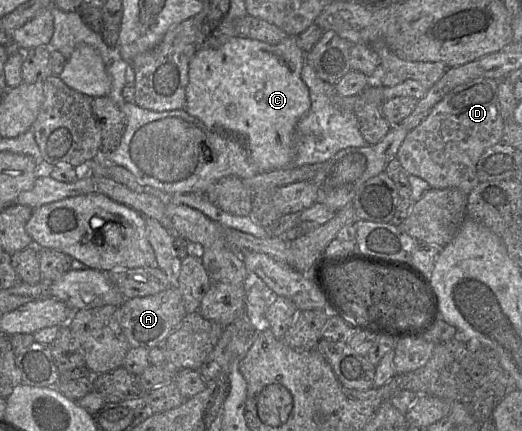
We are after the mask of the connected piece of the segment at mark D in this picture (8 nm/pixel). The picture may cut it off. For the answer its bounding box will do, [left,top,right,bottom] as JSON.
[396,78,505,194]

